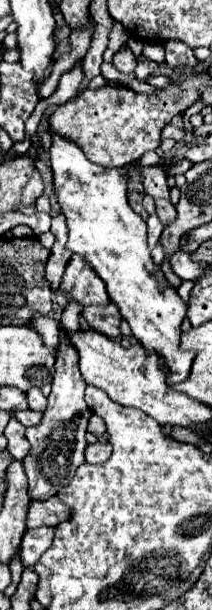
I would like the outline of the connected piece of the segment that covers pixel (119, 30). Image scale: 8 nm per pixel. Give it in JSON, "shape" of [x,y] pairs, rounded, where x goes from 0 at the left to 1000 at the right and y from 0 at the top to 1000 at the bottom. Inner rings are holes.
{"shape":[[[547,34],[538,44],[514,57],[514,72],[486,90],[486,98],[495,102],[528,102],[538,89],[561,84],[561,80],[594,72],[608,64],[613,56],[604,49],[571,39]]]}

